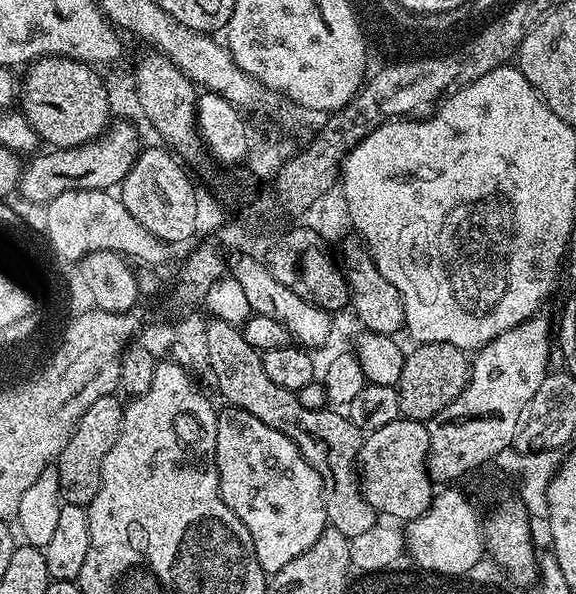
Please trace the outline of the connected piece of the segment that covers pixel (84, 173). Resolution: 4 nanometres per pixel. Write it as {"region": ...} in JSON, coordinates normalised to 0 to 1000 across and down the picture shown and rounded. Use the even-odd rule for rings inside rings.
{"region":[[[219,204],[198,205],[170,234],[160,234],[155,241],[146,241],[135,247],[85,251],[80,253],[80,261],[71,261],[73,258],[59,259],[42,276],[36,301],[30,306],[30,322],[35,333],[47,337],[47,340],[82,345],[95,332],[108,328],[111,322],[179,322],[201,316],[227,285],[247,247],[245,232],[229,207]]]}

